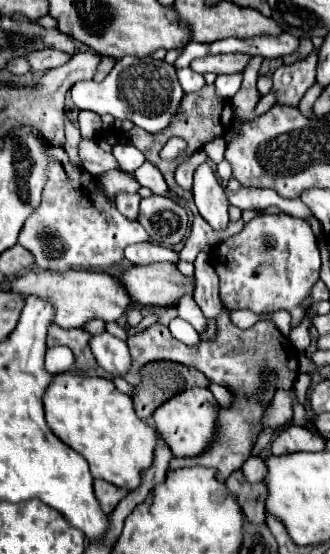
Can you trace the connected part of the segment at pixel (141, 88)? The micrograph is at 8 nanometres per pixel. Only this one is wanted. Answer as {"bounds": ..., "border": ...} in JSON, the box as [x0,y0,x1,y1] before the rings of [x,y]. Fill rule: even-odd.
{"bounds":[70,56,184,132],"border":[[[124,56],[116,62],[114,70],[102,80],[102,82],[78,82],[70,90],[72,102],[80,110],[92,110],[96,114],[112,114],[118,120],[130,120],[136,126],[144,128],[146,132],[162,132],[168,124],[176,108],[180,106],[180,100],[184,96],[184,90],[176,78],[176,68],[170,66],[164,60],[152,60],[146,58],[132,58]]]}

